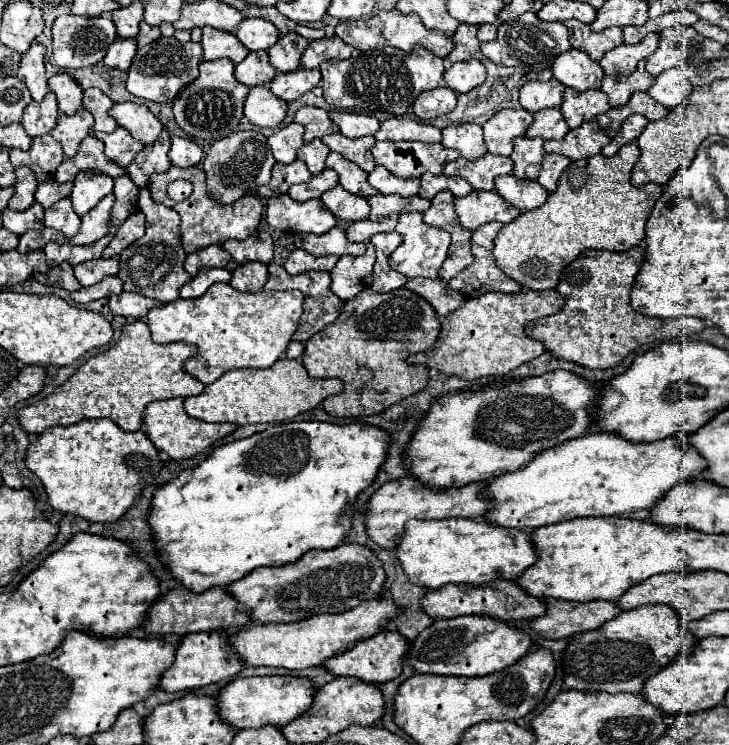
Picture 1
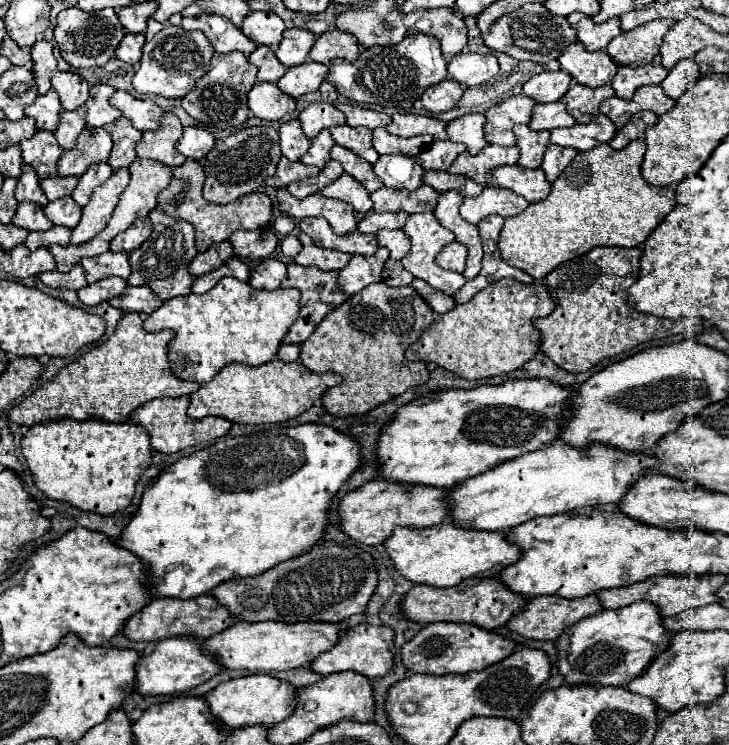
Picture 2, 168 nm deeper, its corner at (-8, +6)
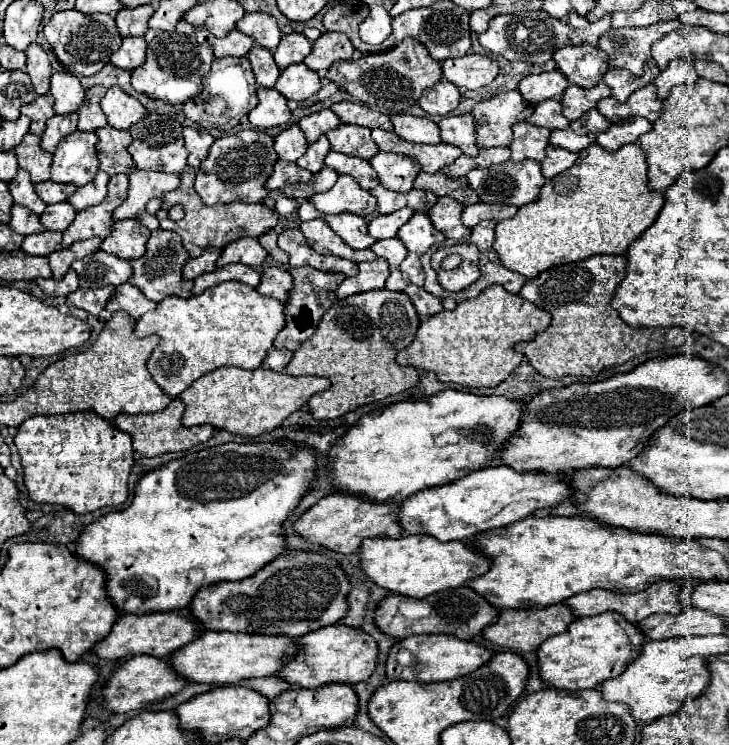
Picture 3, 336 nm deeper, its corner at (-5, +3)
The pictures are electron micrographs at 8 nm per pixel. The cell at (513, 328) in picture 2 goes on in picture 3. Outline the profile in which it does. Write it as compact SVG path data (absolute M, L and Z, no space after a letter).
M488 286L480 296L460 302L456 310L442 310L422 320L414 342L396 354L396 362L400 366L430 370L440 382L456 382L468 388L494 388L510 376L524 358L514 350L514 344L534 340L548 326L548 312L524 302L518 294L508 294L502 286Z

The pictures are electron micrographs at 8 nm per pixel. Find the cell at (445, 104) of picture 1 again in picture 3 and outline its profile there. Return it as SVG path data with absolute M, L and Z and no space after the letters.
M438 80L430 90L424 90L420 96L420 108L428 114L446 116L456 110L460 102L460 92L448 80Z

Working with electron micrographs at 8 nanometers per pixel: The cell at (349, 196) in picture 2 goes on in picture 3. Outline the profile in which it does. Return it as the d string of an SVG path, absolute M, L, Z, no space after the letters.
M340 176L338 182L322 194L314 194L310 202L322 212L322 214L342 214L352 212L358 216L370 216L376 210L376 198L358 186L352 176Z

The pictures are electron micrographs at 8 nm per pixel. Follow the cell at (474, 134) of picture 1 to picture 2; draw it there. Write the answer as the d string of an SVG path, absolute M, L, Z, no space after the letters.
M469 113L469 115L463 115L449 123L447 135L451 141L467 145L467 151L471 155L477 155L487 145L485 135L483 135L483 125L485 125L485 115Z

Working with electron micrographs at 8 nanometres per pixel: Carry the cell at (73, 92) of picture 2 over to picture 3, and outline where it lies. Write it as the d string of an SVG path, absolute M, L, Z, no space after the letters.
M58 72L50 78L50 94L54 96L56 114L76 112L84 102L84 88L78 78L70 72Z

